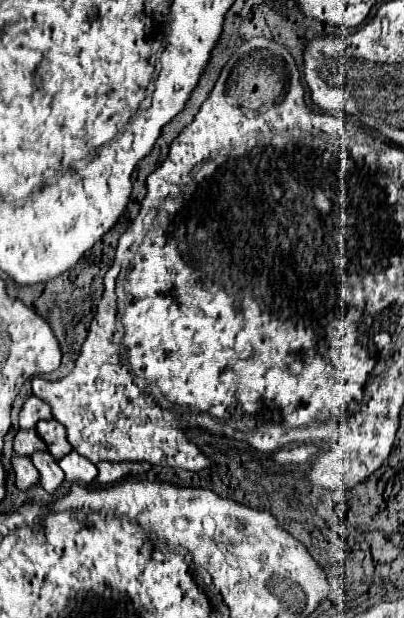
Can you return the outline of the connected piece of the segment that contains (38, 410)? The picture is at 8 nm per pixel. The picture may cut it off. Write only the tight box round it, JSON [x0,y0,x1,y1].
[20,395,52,429]

